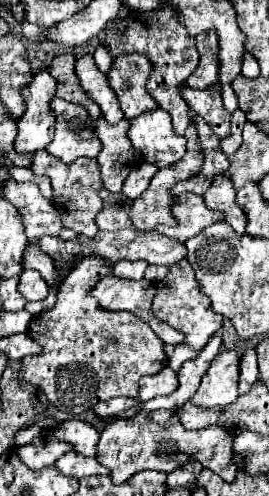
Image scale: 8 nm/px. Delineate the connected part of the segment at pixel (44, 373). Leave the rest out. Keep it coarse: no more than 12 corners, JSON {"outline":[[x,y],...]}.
{"outline":[[81,258],[27,330],[21,380],[69,416],[167,364],[163,342],[89,294],[111,272]]}

